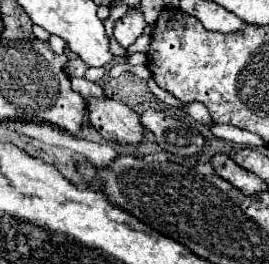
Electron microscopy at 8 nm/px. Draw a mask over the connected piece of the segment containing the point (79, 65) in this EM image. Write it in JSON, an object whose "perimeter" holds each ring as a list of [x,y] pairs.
{"perimeter":[[[80,58],[69,60],[65,65],[65,71],[69,76],[84,77],[86,71],[89,69]]]}

